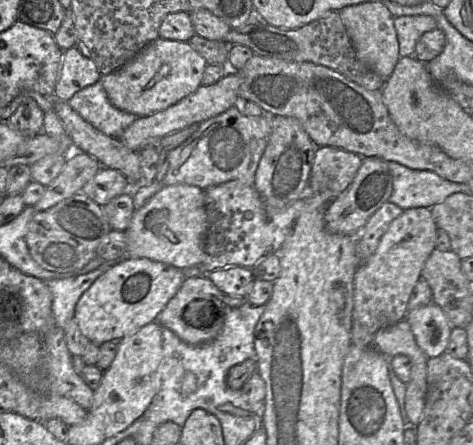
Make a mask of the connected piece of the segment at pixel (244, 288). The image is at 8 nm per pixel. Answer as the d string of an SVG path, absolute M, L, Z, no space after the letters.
M239 266L216 269L208 274L208 278L224 295L244 298L256 280L251 269Z

